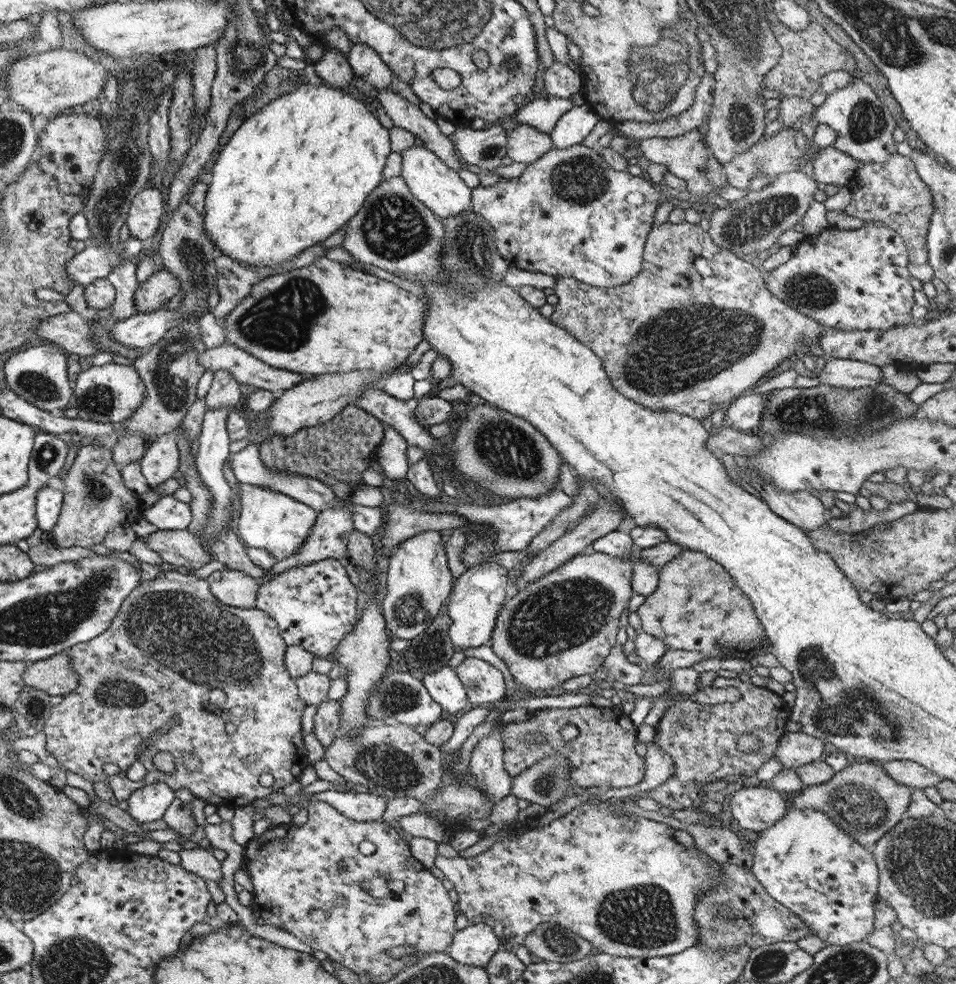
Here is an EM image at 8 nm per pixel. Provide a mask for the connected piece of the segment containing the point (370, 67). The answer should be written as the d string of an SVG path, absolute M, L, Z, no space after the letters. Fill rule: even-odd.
M354 43L348 53L347 61L354 73L364 77L370 85L377 89L386 89L392 83L392 71L382 61L374 49L364 43Z

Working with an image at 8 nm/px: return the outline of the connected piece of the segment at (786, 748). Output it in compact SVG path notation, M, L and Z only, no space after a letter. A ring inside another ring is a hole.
M787 732L778 742L774 752L784 769L794 769L821 760L831 748L824 739L812 737L801 732Z

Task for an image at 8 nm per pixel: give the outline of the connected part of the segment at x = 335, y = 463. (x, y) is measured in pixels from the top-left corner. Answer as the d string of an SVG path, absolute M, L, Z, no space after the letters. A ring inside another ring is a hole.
M348 404L342 412L336 414L328 422L300 428L292 436L273 435L268 441L258 445L259 455L268 467L286 468L288 473L298 472L298 475L308 475L318 478L328 485L338 499L350 499L352 491L364 483L362 472L367 468L344 468L348 466L364 466L364 458L377 456L378 445L384 438L384 422L372 416L369 412ZM358 446L358 454L350 454L352 448Z

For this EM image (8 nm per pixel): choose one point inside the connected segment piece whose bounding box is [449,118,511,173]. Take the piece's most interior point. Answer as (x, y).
(486, 149)

